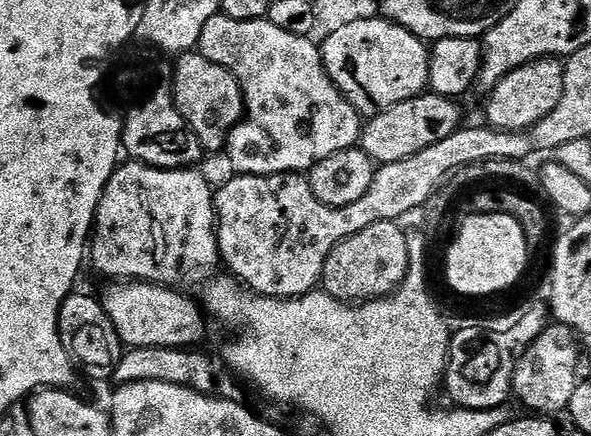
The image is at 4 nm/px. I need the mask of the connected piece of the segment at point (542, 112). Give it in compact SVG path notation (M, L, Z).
M546 58L532 60L529 64L519 66L519 70L511 70L488 93L489 101L485 104L485 116L488 127L498 128L504 132L524 132L534 128L555 106L559 106L559 98L563 98L563 78L565 66L560 59Z

